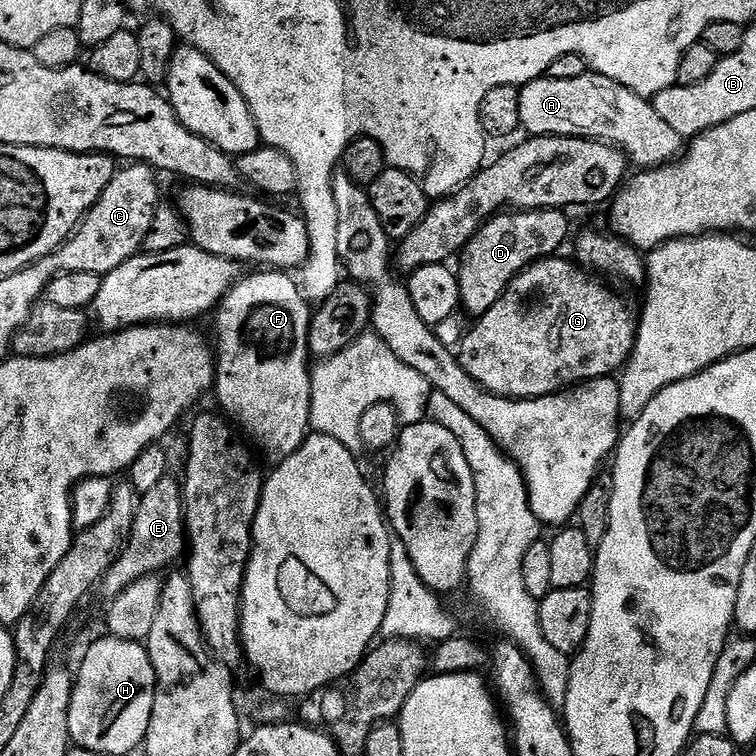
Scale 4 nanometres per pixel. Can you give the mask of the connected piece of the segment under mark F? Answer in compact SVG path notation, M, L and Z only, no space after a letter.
M256 270L253 276L245 275L237 280L229 292L220 301L215 309L214 317L216 316L216 340L214 339L214 361L216 364L216 379L214 381L214 393L216 392L216 400L225 408L223 411L237 425L241 424L270 455L276 456L277 461L285 460L290 454L294 454L304 445L304 441L310 435L310 406L312 405L312 374L304 376L305 370L310 368L310 353L308 350L309 326L311 324L312 308L304 293L299 286L299 283L290 278L287 273L280 270Z

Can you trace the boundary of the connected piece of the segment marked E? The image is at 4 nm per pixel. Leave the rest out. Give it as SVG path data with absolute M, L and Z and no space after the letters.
M169 474L162 478L162 482L158 482L150 490L146 490L139 497L136 513L134 514L134 526L130 530L128 539L116 561L110 566L110 570L104 576L102 581L102 589L108 595L108 598L115 598L118 594L122 594L122 590L126 590L126 586L130 586L130 582L138 582L138 578L144 578L153 574L163 573L163 568L167 564L172 564L176 559L183 557L186 552L186 521L184 519L184 489L181 481L174 478L175 475Z

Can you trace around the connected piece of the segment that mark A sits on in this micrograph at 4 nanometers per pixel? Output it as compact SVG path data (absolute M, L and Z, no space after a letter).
M591 70L582 78L541 78L523 85L520 88L520 126L528 136L584 136L587 140L614 144L640 170L658 168L677 159L682 152L682 137L663 120L658 110L654 110L651 99L634 94L626 86Z

